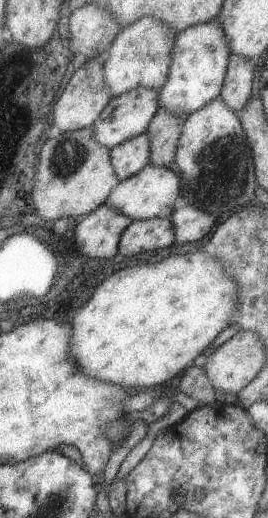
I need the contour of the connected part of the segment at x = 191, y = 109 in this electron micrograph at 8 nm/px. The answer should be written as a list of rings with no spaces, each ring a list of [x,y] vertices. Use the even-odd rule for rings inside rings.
[[[216,19],[183,30],[176,43],[172,75],[161,90],[162,105],[189,117],[213,102],[221,93],[231,54],[226,32]]]

